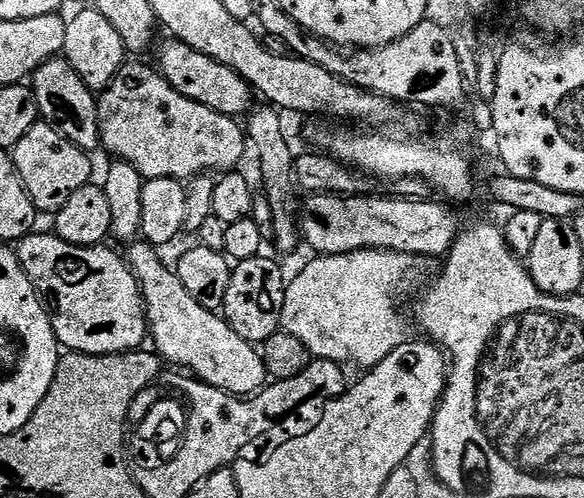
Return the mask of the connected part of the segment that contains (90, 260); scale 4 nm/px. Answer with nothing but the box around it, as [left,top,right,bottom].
[17,230,149,356]

